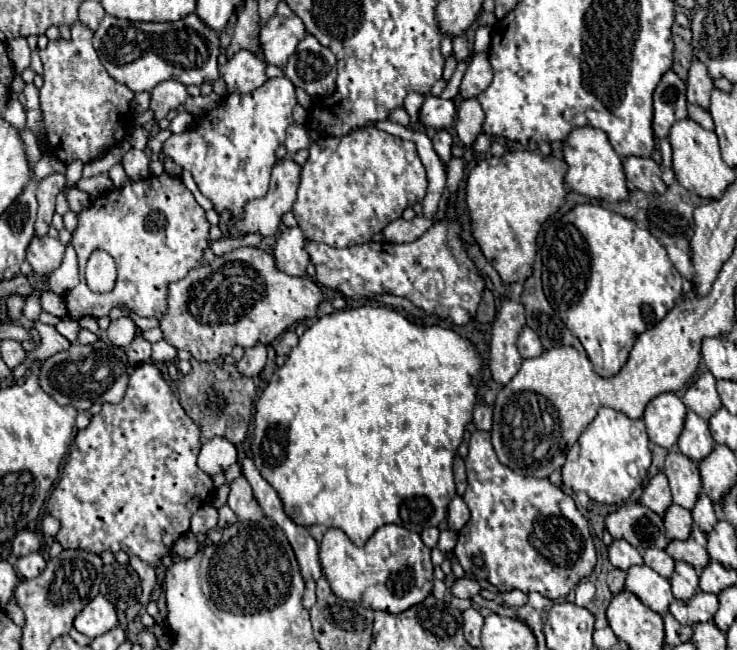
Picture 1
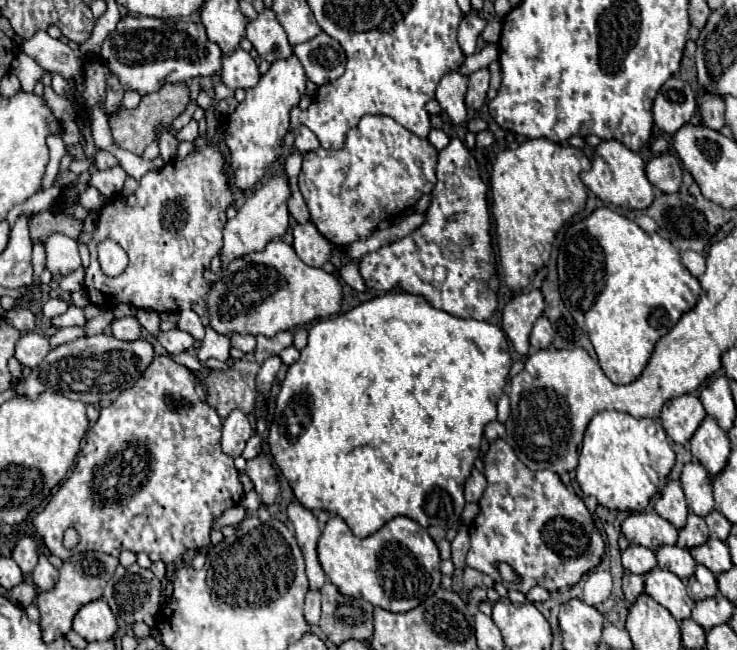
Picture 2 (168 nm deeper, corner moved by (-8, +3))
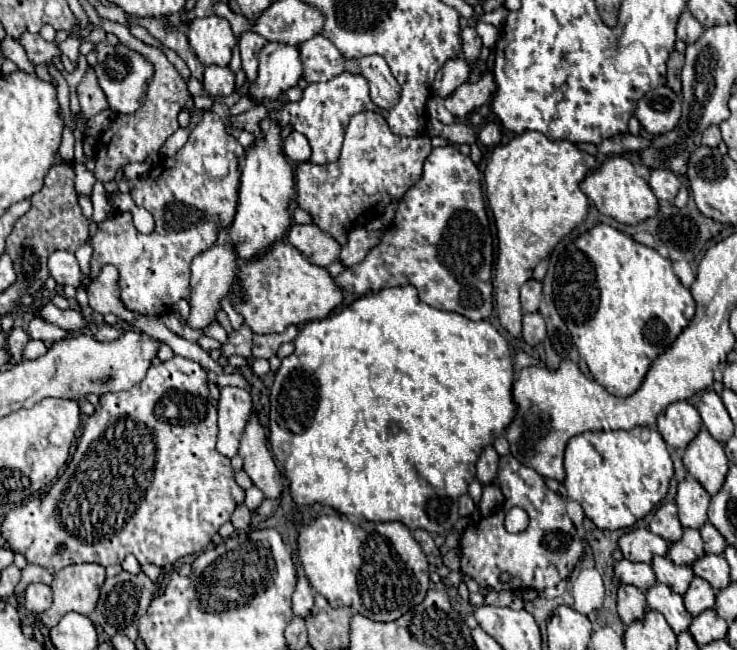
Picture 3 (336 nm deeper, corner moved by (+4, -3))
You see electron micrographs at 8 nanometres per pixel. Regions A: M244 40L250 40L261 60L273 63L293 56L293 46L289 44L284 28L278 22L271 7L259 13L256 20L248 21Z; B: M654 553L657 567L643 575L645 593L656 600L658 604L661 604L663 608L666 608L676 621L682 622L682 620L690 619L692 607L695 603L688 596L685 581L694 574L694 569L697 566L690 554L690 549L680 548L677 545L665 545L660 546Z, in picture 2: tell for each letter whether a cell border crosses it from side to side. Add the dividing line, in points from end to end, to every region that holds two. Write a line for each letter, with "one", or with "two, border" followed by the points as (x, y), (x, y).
A: one
B: two, border (657, 567), (672, 571), (684, 581)

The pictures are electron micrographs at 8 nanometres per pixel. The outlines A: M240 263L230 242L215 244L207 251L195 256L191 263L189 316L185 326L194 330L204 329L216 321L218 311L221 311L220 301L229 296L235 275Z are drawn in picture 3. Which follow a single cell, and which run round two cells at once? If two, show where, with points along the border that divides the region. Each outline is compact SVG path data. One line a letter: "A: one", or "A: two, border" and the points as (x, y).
A: one

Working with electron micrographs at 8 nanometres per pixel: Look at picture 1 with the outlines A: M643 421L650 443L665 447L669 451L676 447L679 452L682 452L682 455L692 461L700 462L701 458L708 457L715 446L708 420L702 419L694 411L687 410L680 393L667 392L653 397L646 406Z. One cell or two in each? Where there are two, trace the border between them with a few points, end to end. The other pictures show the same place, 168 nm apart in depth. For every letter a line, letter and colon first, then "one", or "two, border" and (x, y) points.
A: two, border (687, 410), (681, 433), (675, 444), (676, 446)

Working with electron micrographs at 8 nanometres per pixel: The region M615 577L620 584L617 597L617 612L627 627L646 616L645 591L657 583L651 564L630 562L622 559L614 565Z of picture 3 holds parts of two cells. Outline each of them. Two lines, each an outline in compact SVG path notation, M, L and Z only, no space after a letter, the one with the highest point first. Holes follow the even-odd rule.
M622 559L614 565L615 577L621 585L632 585L647 591L657 583L651 564Z
M620 584L617 595L617 612L626 627L646 616L647 601L645 591L636 588L636 586Z

